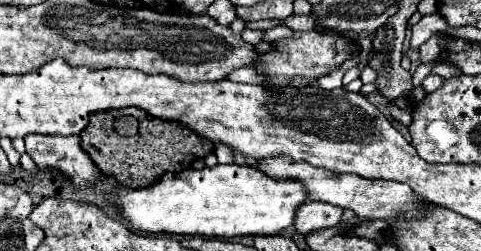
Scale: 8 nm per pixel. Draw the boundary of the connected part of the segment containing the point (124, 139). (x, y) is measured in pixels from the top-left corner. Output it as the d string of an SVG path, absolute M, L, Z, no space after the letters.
M139 108L107 110L91 114L89 126L79 134L81 148L91 156L101 174L111 176L129 188L145 188L165 172L181 172L195 158L205 158L213 152L213 142L197 136L179 122L165 122L149 116Z

